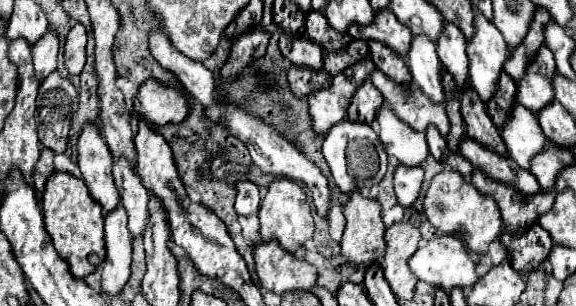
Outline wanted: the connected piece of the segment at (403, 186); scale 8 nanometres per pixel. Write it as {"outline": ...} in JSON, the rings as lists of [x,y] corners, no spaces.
{"outline":[[[400,165],[394,173],[394,191],[398,197],[398,203],[404,209],[412,209],[420,189],[422,189],[422,179],[424,179],[424,169],[422,167],[404,167]]]}

